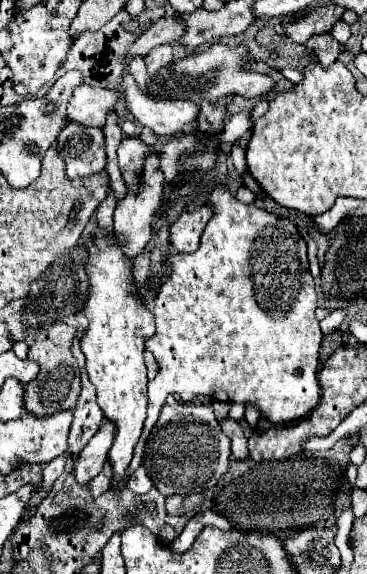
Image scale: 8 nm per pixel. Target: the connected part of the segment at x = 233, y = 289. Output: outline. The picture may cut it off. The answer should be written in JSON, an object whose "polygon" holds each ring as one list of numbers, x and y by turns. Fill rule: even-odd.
{"polygon":[[225,187,213,189,209,205,213,205,215,213,203,231,199,249,195,253,177,253,169,259,173,273,155,299,153,315,157,331,155,337,147,339,145,349,155,355,159,373,147,385,147,419,127,471,127,480,139,465,139,455,143,455,145,441,159,418,167,395,179,395,183,403,205,395,225,403,255,405,271,423,303,419,321,399,317,367,323,335,319,331,319,321,315,319,317,293,309,273,307,243,301,239,297,225,289,219,261,211,255,205,237,201]]}

